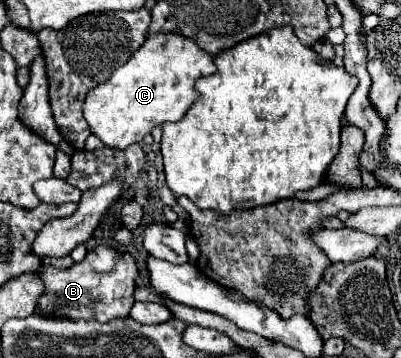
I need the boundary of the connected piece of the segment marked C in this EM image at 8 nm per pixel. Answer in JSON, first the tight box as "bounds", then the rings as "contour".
{"bounds":[84,33,216,149],"contour":[[[174,33],[148,35],[140,51],[118,67],[112,79],[90,89],[84,101],[84,117],[92,133],[98,135],[106,147],[126,149],[132,143],[140,143],[156,125],[180,121],[198,99],[194,83],[212,73],[216,73],[214,57],[202,51],[194,39]]]}

